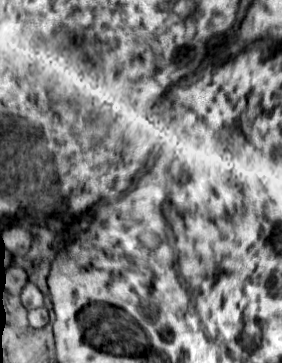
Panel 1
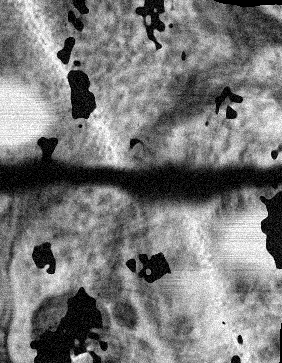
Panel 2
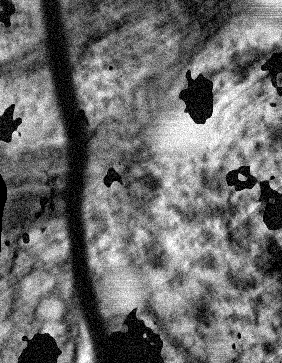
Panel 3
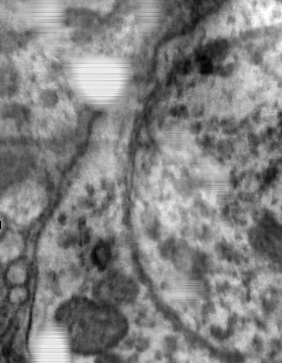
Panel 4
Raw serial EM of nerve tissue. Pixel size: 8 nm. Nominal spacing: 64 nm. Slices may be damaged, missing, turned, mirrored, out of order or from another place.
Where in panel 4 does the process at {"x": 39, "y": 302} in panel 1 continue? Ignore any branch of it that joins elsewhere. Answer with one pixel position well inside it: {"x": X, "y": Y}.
{"x": 17, "y": 275}

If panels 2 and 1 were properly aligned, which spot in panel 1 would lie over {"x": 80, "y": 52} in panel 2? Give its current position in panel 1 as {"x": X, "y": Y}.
{"x": 70, "y": 13}

